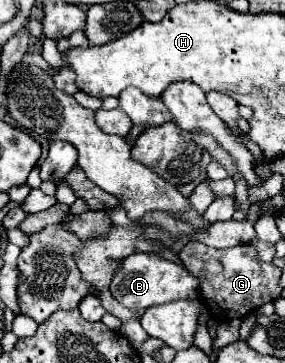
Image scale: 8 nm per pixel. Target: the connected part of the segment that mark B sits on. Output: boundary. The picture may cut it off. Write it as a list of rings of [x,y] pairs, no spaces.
[[[134,254],[122,262],[122,268],[114,274],[110,292],[124,308],[134,312],[144,312],[150,306],[166,304],[182,298],[198,298],[198,278],[190,276],[188,270],[176,266],[174,262],[158,254]]]

